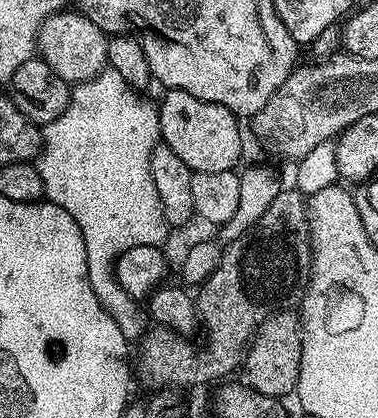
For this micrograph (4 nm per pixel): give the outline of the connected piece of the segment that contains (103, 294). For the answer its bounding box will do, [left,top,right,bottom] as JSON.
[35,67,171,342]

